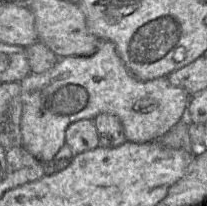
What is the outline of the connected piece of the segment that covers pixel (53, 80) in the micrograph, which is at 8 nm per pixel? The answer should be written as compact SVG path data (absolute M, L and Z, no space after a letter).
M101 41L98 51L92 56L59 58L50 70L41 74L31 72L19 83L22 100L22 147L40 162L54 159L65 144L65 131L71 123L82 119L93 120L100 113L110 113L120 119L127 141L139 144L155 141L179 121L186 119L191 96L184 89L173 86L166 76L149 81L135 78L118 55L114 43L110 41Z

